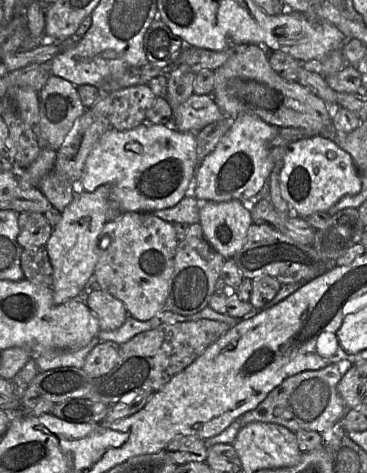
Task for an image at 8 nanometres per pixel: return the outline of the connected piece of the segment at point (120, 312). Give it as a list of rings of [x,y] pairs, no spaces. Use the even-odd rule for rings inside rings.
[[[96,288],[88,294],[86,304],[97,317],[100,331],[119,328],[128,316],[125,305],[100,288]]]

